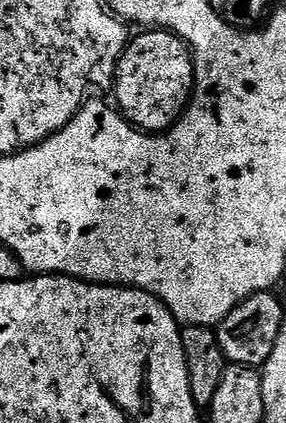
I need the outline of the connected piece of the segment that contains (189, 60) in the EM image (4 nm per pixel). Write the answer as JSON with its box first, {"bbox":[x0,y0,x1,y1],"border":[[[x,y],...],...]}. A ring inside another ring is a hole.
{"bbox":[114,29,195,135],"border":[[[148,29],[129,42],[116,65],[114,90],[115,104],[132,125],[141,132],[158,135],[171,130],[191,104],[195,92],[195,58],[187,44],[168,30]]]}

